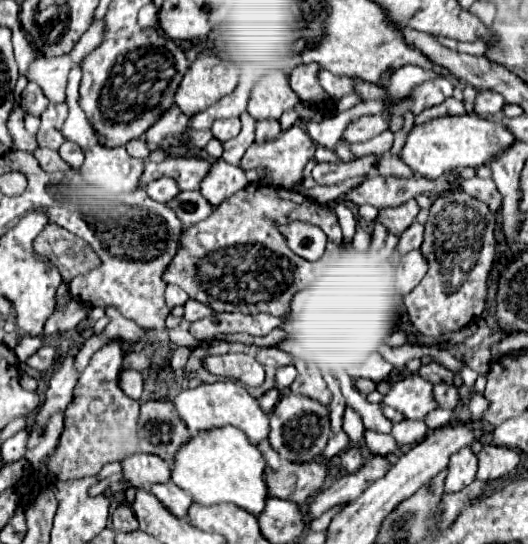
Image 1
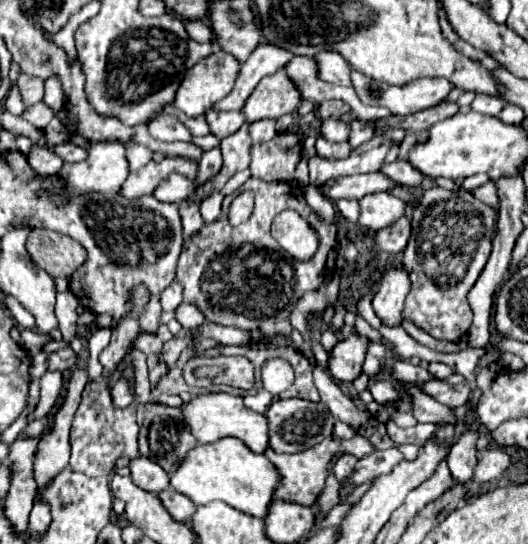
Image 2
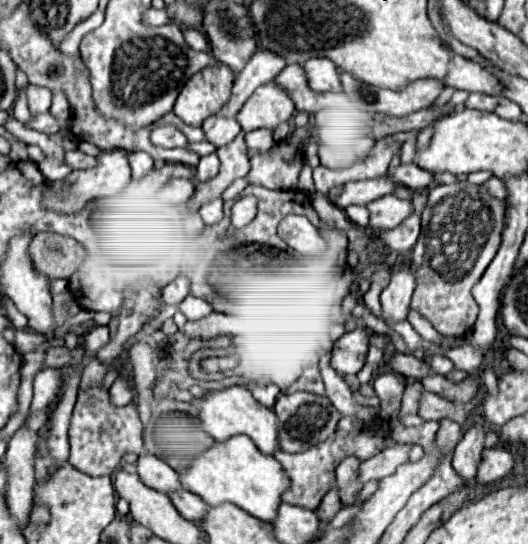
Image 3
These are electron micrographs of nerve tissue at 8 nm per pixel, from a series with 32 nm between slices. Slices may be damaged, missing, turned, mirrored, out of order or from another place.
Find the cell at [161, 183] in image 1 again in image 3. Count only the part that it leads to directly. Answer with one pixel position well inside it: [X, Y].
[177, 193]

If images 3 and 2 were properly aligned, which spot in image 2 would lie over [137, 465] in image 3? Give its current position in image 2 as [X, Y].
[132, 467]

